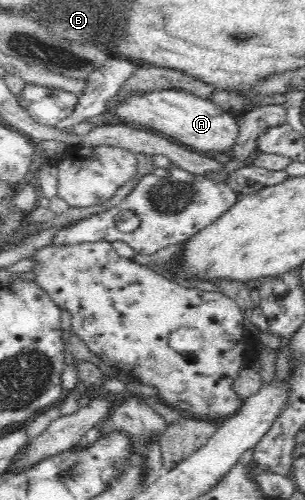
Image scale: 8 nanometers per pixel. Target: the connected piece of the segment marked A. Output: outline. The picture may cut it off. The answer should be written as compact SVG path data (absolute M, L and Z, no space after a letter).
M176 89L135 94L110 111L113 113L115 111L122 119L121 124L149 129L164 137L172 137L176 139L176 143L181 143L184 147L190 146L198 153L216 151L216 153L231 155L240 132L238 114L226 113L211 100L201 99Z

